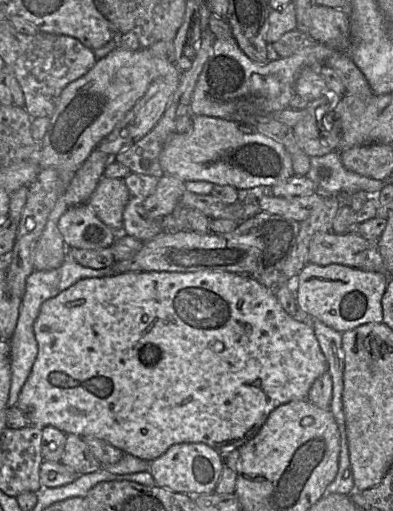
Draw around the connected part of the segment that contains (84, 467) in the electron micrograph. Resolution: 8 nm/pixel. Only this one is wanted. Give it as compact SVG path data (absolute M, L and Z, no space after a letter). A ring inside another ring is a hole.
M66 434L60 462L78 475L95 472L101 466L83 439L76 434Z

